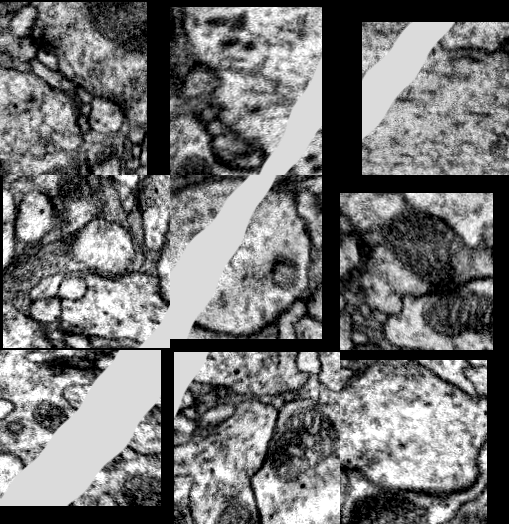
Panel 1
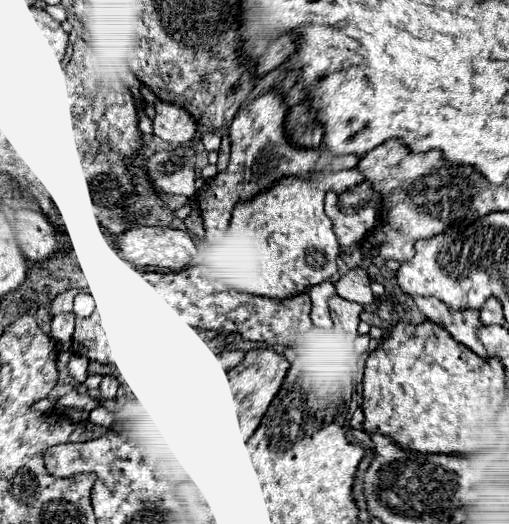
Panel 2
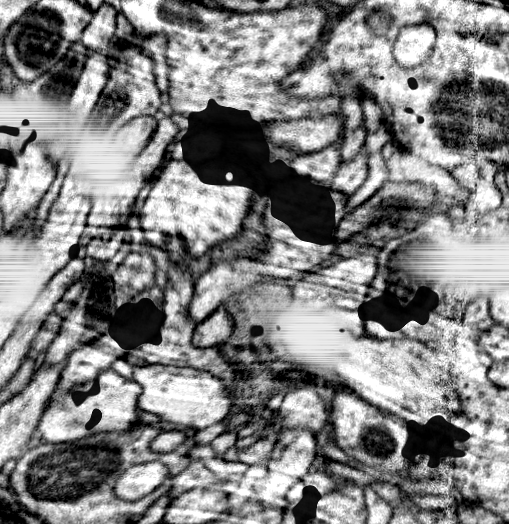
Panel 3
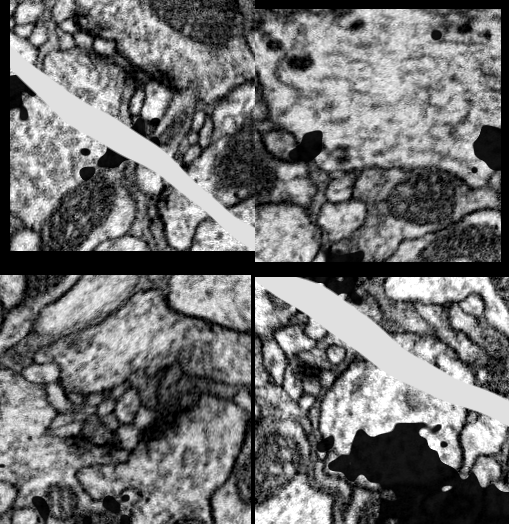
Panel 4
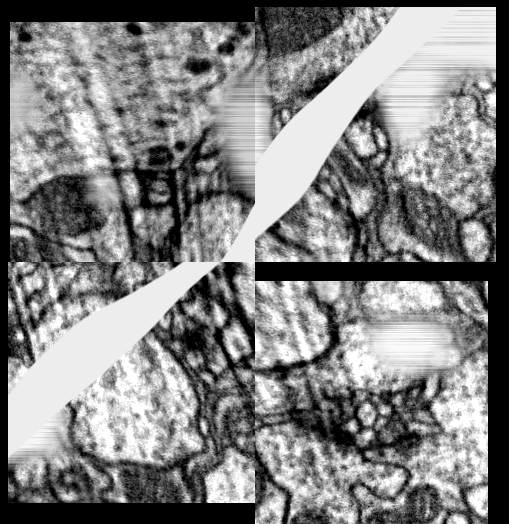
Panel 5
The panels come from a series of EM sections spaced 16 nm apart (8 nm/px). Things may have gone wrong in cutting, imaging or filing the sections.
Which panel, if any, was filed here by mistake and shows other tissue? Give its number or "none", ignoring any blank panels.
3

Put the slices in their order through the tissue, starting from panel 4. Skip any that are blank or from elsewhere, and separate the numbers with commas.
4, 5, 1, 2

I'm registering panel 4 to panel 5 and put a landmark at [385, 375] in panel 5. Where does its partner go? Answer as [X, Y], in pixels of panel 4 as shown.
[109, 368]

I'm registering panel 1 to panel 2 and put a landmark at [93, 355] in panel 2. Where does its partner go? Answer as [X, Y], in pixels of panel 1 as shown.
[94, 332]

